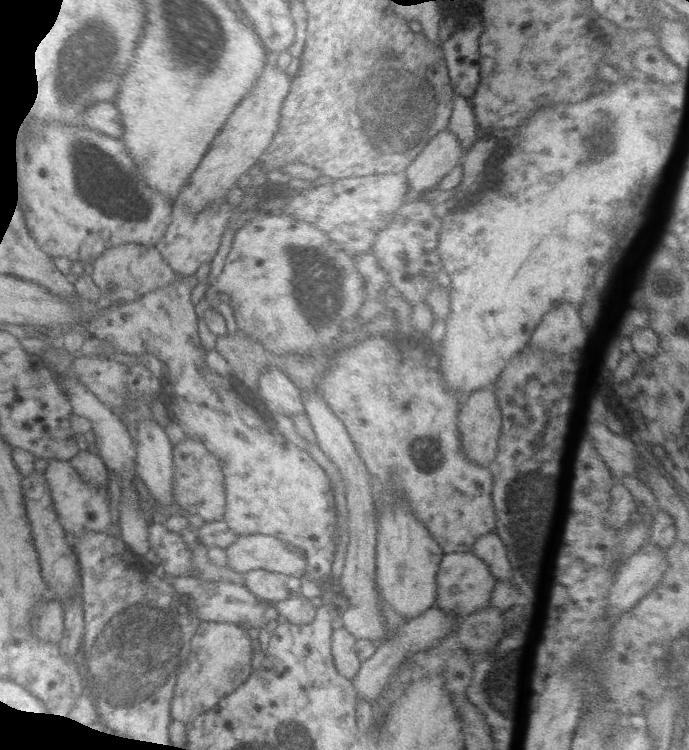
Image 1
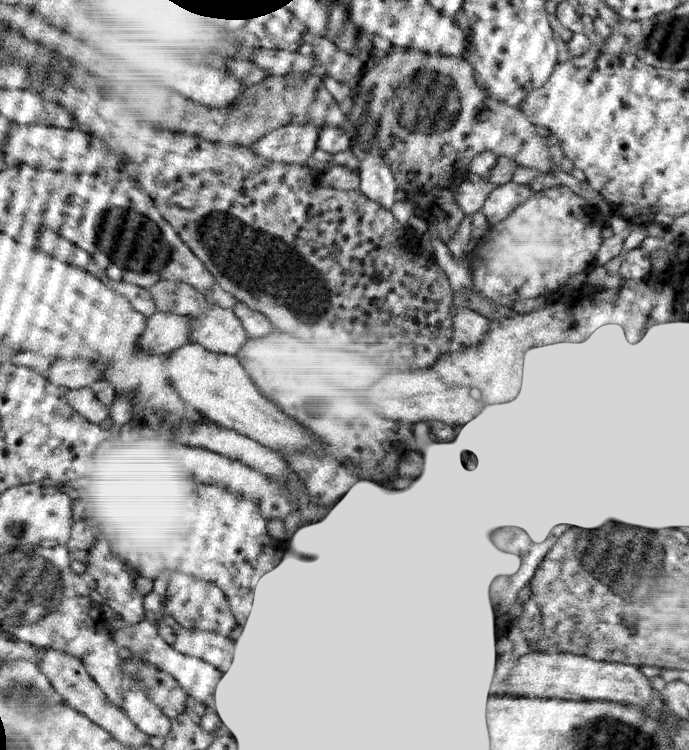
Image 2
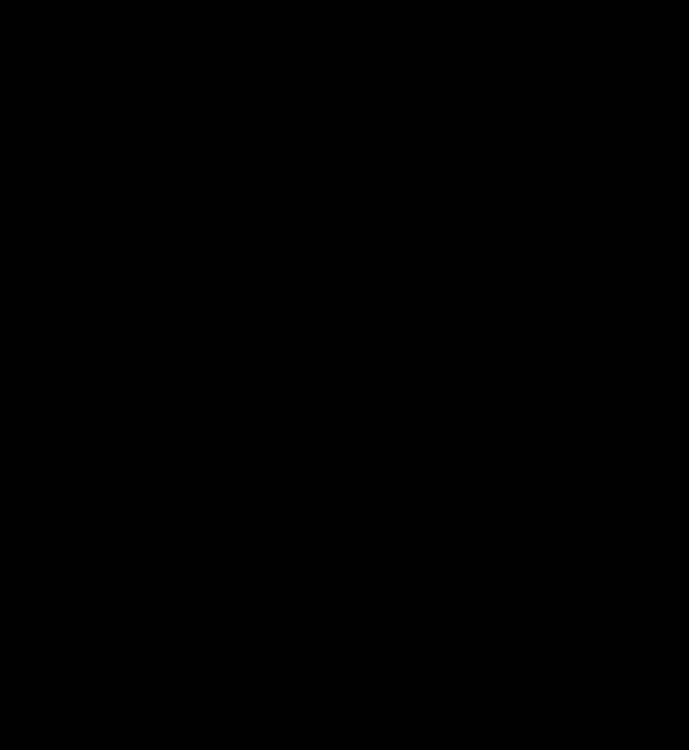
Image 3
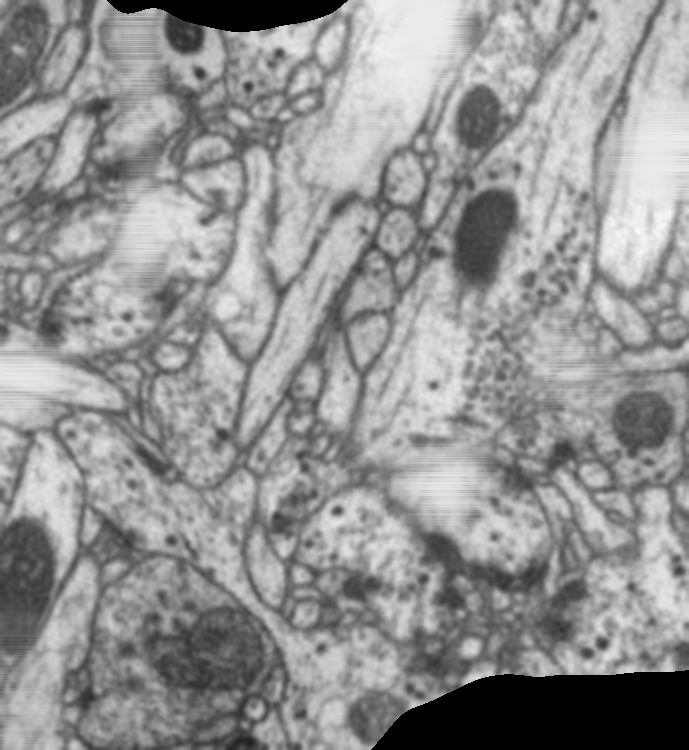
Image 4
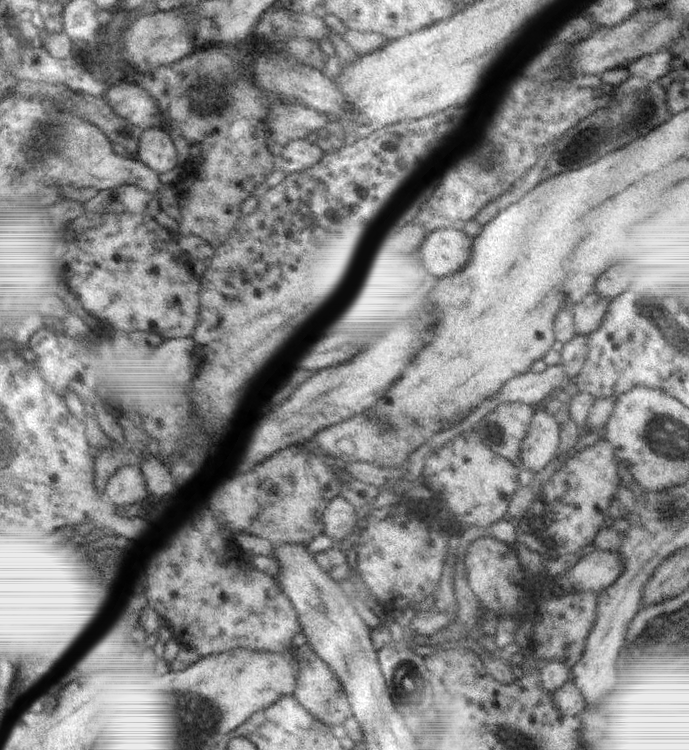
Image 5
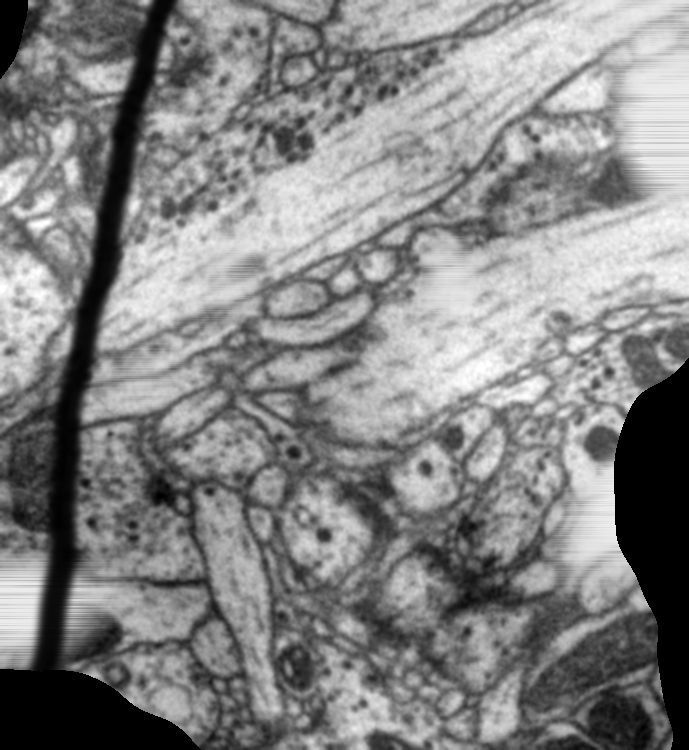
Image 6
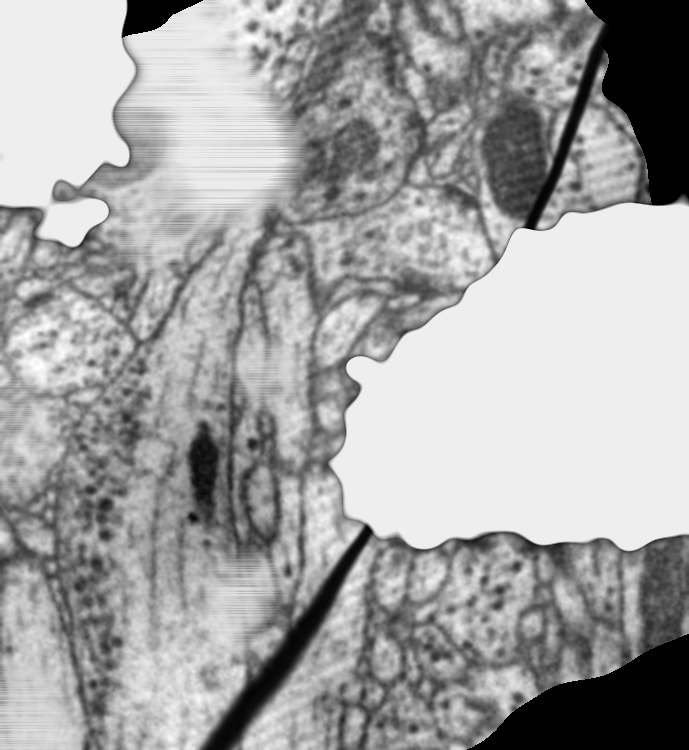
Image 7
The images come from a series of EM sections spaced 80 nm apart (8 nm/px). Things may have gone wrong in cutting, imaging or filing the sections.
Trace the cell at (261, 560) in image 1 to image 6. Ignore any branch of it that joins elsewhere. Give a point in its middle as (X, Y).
(463, 431)

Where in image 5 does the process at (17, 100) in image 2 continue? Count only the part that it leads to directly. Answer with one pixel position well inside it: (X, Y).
(614, 7)

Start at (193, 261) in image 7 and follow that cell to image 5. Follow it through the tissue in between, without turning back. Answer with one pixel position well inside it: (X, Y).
(129, 487)

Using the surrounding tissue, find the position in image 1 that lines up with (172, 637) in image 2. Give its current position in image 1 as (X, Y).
(150, 492)

